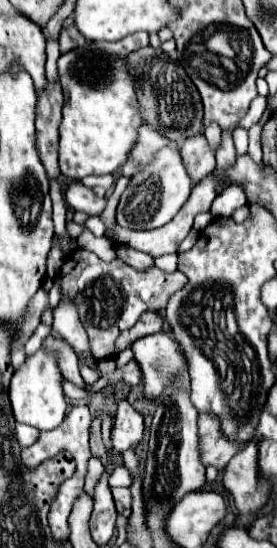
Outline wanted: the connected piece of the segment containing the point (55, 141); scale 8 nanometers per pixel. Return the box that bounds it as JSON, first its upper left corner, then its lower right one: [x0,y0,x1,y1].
[37,83,63,179]

